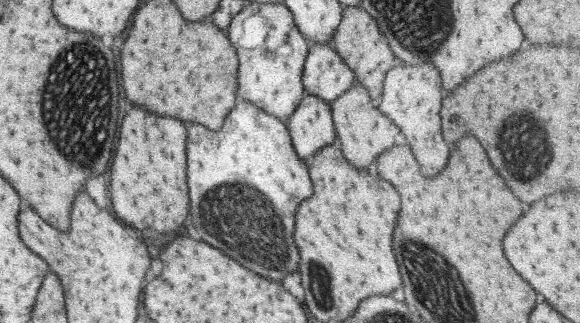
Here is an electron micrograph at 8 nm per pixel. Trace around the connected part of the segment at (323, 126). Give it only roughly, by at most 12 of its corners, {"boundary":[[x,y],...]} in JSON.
{"boundary":[[306,94],[287,122],[297,156],[336,136],[330,103]]}

